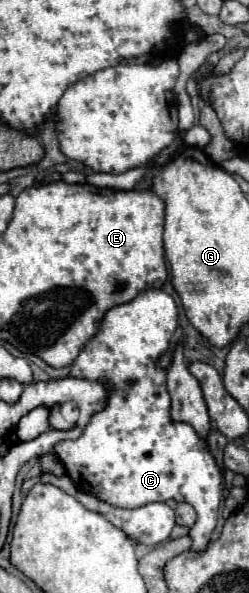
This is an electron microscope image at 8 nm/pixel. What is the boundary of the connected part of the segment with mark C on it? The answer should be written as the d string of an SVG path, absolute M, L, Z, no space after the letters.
M145 289L133 301L115 305L109 309L99 325L99 333L83 345L79 357L71 365L71 377L87 381L107 381L111 393L107 393L107 405L91 421L83 435L75 441L59 441L53 451L63 461L67 475L73 479L79 491L91 493L101 501L107 501L113 507L137 509L155 501L185 501L195 507L197 523L191 527L189 537L193 539L195 551L205 549L211 539L211 533L217 525L217 509L223 497L221 489L221 469L217 467L213 455L209 453L207 441L201 439L195 429L183 421L171 419L171 401L165 385L165 369L159 365L159 359L169 351L173 333L177 329L177 307L171 295L161 289Z

